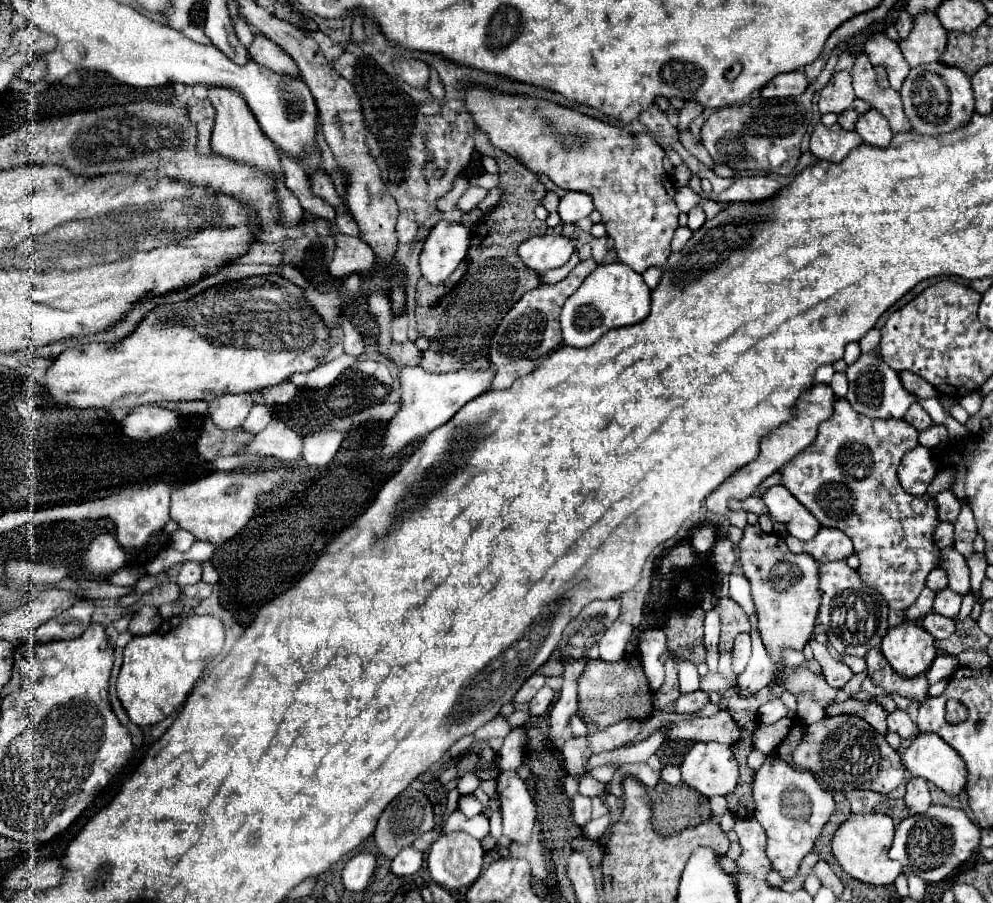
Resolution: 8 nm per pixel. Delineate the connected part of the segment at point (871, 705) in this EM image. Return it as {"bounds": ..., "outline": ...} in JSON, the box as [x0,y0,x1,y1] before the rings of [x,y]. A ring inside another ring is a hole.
{"bounds":[827,700,887,734],"outline":[[[847,700],[843,704],[831,704],[827,708],[827,714],[829,716],[837,716],[837,714],[855,714],[863,720],[867,720],[877,732],[881,734],[887,734],[887,712],[883,710],[881,704],[877,702],[857,702],[857,700]]]}

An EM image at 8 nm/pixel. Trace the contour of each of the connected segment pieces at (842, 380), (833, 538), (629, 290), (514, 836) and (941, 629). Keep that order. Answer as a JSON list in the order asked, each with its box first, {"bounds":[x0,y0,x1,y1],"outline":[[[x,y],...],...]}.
[{"bounds":[829,372,847,396],"outline":[[[835,372],[835,376],[833,376],[829,386],[831,386],[835,396],[845,396],[847,394],[847,376],[843,372]]]},{"bounds":[785,528,853,564],"outline":[[[833,528],[819,530],[819,536],[815,536],[815,540],[809,540],[809,542],[795,540],[793,536],[787,536],[785,542],[791,552],[807,552],[819,564],[833,562],[833,560],[845,560],[853,554],[851,538],[839,530],[833,530]]]},{"bounds":[561,262,651,348],"outline":[[[621,262],[597,266],[581,284],[581,288],[567,298],[561,310],[563,342],[575,348],[587,348],[595,344],[605,332],[639,324],[649,314],[651,290],[643,282],[641,274],[623,266]]]},{"bounds":[497,772,535,844],"outline":[[[501,772],[497,792],[503,814],[503,834],[519,844],[525,844],[535,824],[535,804],[517,772]]]},{"bounds":[921,614,955,640],"outline":[[[927,614],[923,618],[923,624],[921,624],[933,638],[937,640],[943,640],[943,638],[949,638],[953,632],[955,632],[955,620],[951,618],[943,618],[939,614]]]}]

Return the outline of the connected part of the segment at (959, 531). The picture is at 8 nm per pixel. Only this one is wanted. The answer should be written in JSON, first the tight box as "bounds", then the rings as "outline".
{"bounds":[953,504,977,554],"outline":[[[963,504],[961,506],[961,514],[955,522],[955,542],[953,546],[963,554],[973,554],[973,540],[977,536],[977,528],[975,528],[975,520],[971,516],[971,510]]]}

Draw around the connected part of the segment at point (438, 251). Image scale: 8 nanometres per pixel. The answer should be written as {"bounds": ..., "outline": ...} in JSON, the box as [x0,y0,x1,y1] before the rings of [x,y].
{"bounds":[419,220,471,284],"outline":[[[441,220],[425,240],[419,256],[421,274],[431,284],[441,284],[461,264],[469,250],[471,232],[463,224]]]}

